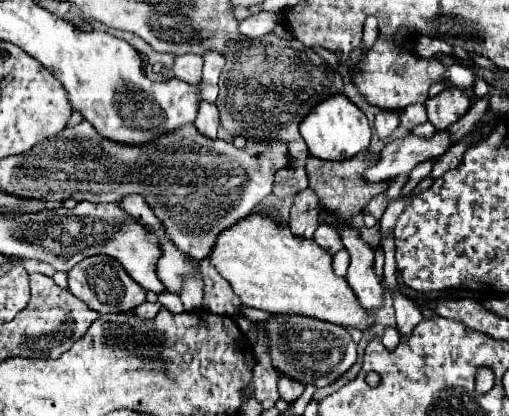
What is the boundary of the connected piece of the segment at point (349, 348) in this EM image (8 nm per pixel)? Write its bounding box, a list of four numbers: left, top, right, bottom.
[265,315,357,387]

